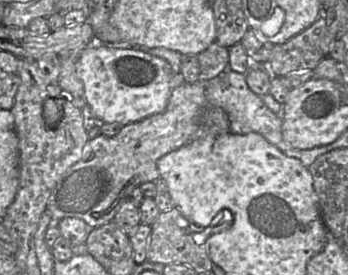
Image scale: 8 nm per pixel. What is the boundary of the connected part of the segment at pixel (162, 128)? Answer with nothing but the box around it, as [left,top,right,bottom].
[46,82,207,228]

